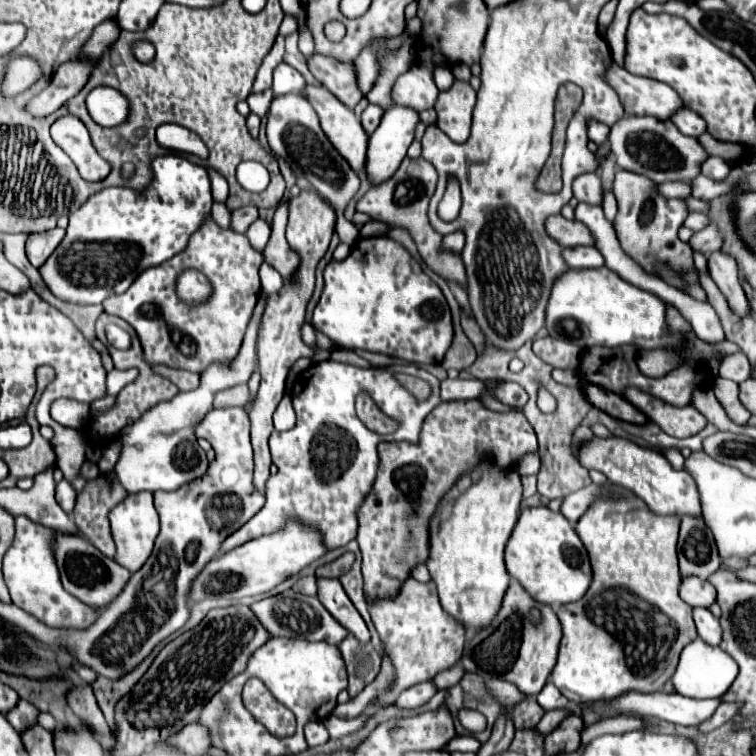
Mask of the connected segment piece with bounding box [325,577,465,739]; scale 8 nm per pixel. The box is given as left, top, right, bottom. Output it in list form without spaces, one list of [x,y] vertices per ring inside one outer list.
[[[409,577],[407,581],[403,581],[403,589],[399,589],[399,597],[393,597],[393,601],[379,601],[379,605],[369,605],[369,613],[371,613],[371,621],[373,621],[381,641],[387,645],[389,657],[395,665],[395,683],[383,697],[379,697],[377,703],[369,705],[357,719],[345,721],[345,719],[331,715],[325,721],[325,727],[331,735],[331,739],[339,739],[347,733],[359,731],[363,727],[365,719],[371,713],[375,713],[379,705],[395,703],[401,691],[435,677],[443,669],[453,667],[455,663],[459,663],[459,657],[463,655],[465,629],[463,629],[463,625],[459,625],[459,621],[455,621],[451,615],[447,615],[447,611],[443,611],[433,581],[419,583],[413,577]]]

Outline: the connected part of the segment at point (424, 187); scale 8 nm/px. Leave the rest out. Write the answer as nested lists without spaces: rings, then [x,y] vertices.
[[[405,157],[403,163],[399,165],[397,173],[391,179],[387,179],[385,183],[377,185],[375,189],[371,187],[357,201],[355,209],[359,213],[367,213],[373,221],[381,221],[381,223],[389,225],[391,229],[395,229],[395,227],[407,229],[409,235],[413,237],[417,249],[419,249],[421,259],[435,273],[439,273],[445,279],[453,279],[453,281],[459,281],[461,285],[467,285],[467,281],[465,281],[465,267],[463,267],[461,257],[453,255],[453,253],[441,253],[439,251],[443,237],[431,227],[431,223],[427,219],[427,205],[429,205],[429,199],[435,193],[435,185],[437,185],[437,171],[435,171],[435,167],[429,161],[425,161],[423,157],[417,157],[417,159]]]

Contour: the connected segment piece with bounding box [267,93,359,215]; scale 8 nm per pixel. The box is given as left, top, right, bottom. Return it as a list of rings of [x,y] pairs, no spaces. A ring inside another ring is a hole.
[[[287,93],[283,97],[273,97],[267,113],[267,139],[271,151],[283,157],[295,175],[303,175],[323,197],[335,205],[337,215],[341,215],[349,199],[359,189],[359,177],[335,151],[335,147],[329,145],[329,139],[319,127],[317,113],[303,95]]]

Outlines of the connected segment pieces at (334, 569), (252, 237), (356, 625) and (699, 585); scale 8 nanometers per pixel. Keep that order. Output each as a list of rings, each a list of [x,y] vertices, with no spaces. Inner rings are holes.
[[[347,551],[347,553],[343,553],[339,559],[335,559],[333,563],[321,565],[321,567],[317,569],[317,577],[341,577],[341,575],[345,575],[345,573],[351,569],[353,561],[355,561],[355,555]]]
[[[257,219],[257,221],[253,221],[253,223],[251,223],[245,235],[247,235],[247,239],[249,239],[249,243],[251,243],[251,247],[253,247],[253,249],[263,251],[263,249],[265,249],[265,245],[267,245],[267,241],[269,241],[271,227],[269,227],[263,219]]]
[[[317,579],[319,589],[317,589],[317,599],[323,603],[323,607],[349,631],[353,633],[359,641],[369,643],[371,635],[369,629],[359,615],[359,611],[353,607],[351,599],[343,591],[343,585],[339,579]]]
[[[683,577],[679,595],[691,607],[709,607],[711,603],[715,603],[713,585],[709,581],[699,581],[699,577]]]

